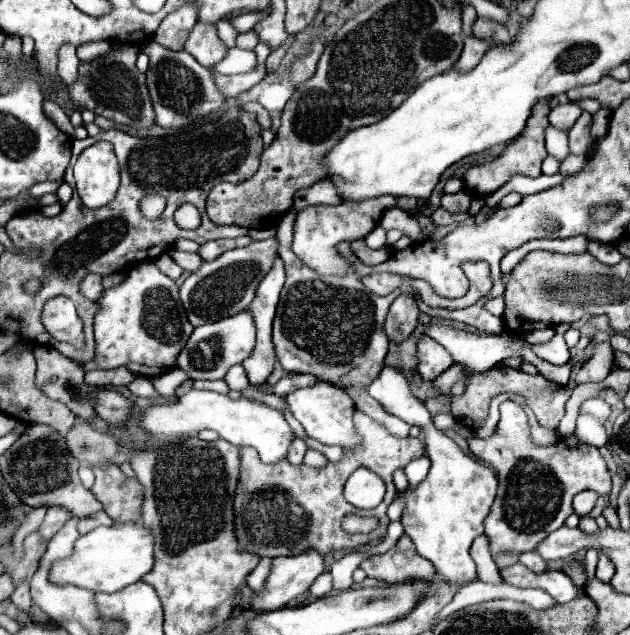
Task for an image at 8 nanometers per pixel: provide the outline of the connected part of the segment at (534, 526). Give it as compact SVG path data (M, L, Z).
M502 402L500 414L498 432L490 440L472 438L468 444L472 454L490 464L498 476L498 494L484 522L490 550L492 554L522 554L534 550L550 532L564 526L564 520L572 514L572 498L578 492L596 490L598 494L610 494L612 476L598 448L580 444L576 436L562 438L558 444L536 446L530 440L528 418L516 402Z

